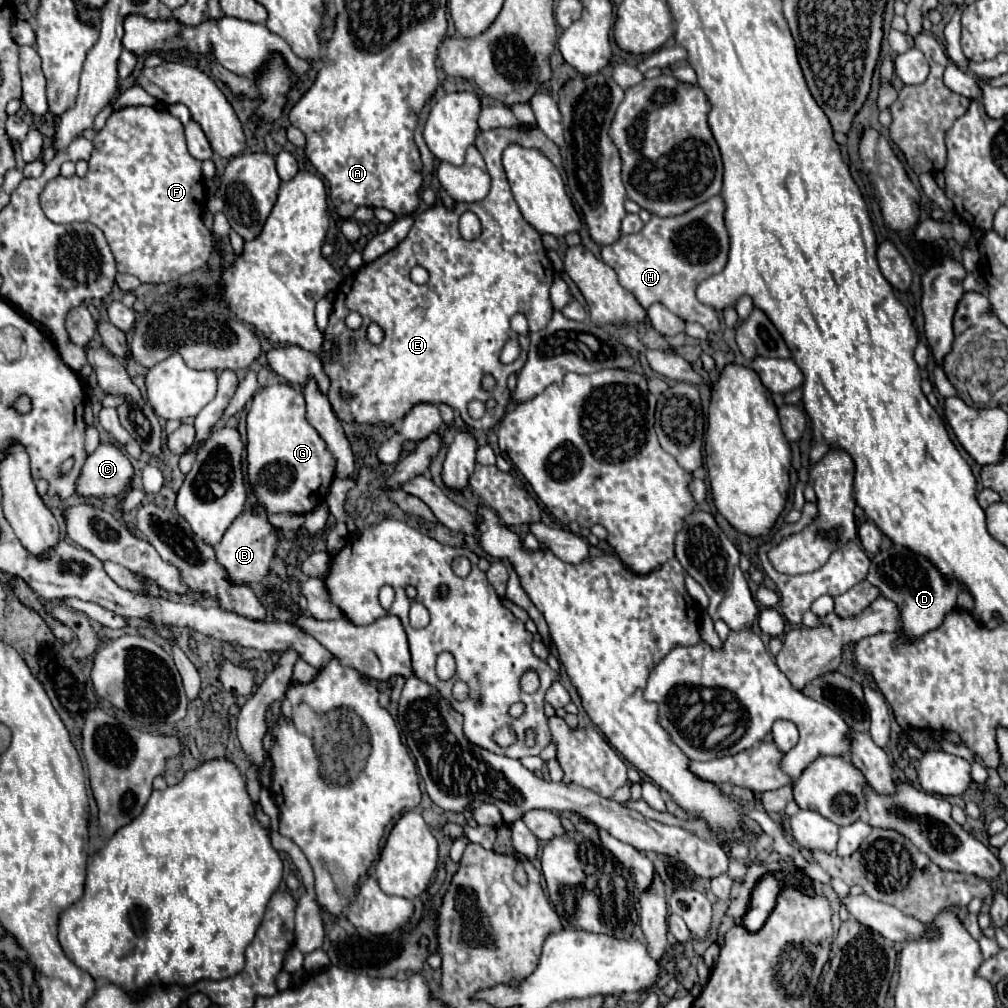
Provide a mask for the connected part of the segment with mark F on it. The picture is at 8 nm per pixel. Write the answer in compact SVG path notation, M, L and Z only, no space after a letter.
M127 106L111 112L103 130L93 138L93 144L95 150L85 178L57 176L47 182L45 192L41 194L45 216L59 224L91 222L101 228L115 256L117 270L133 274L141 282L175 282L179 276L205 266L213 252L211 232L201 220L205 184L201 162L187 150L181 120L171 116L167 110L155 110L153 106Z

